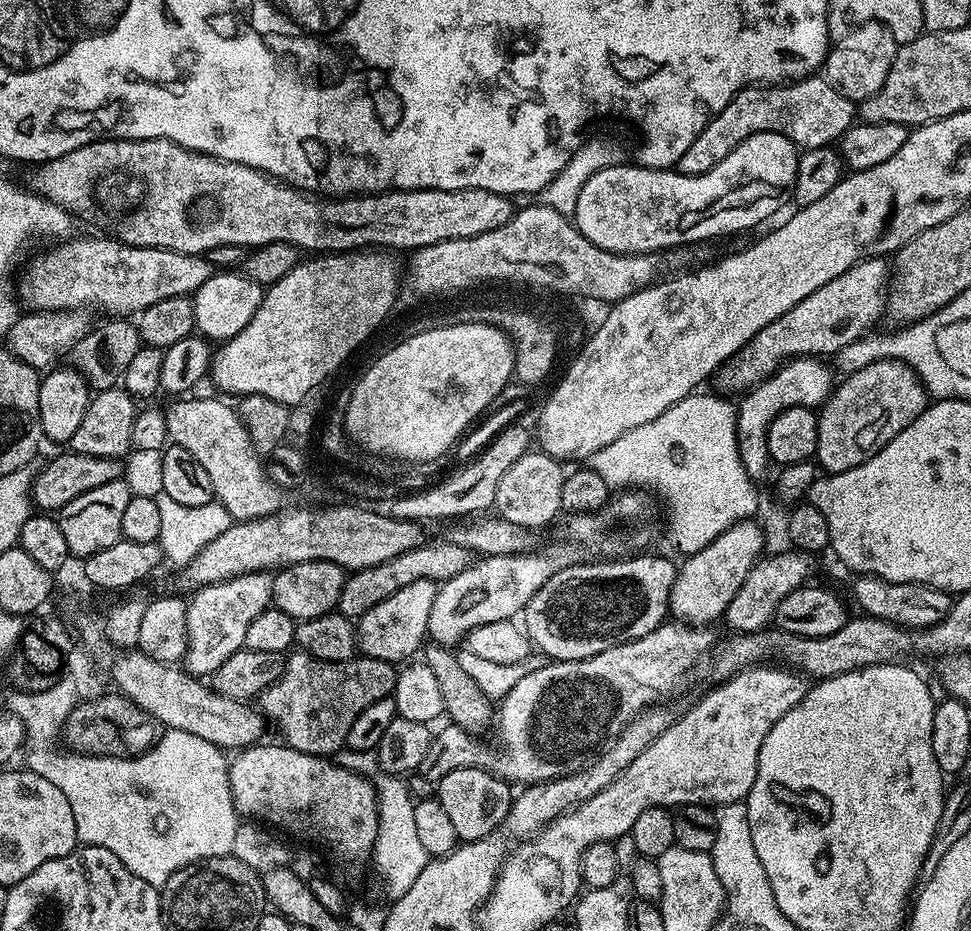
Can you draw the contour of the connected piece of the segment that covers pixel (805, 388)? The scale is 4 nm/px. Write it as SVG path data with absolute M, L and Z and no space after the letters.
M815 357L789 360L774 375L763 380L741 397L742 402L736 408L736 437L738 438L739 456L742 458L743 468L752 480L760 482L767 477L763 472L760 472L760 464L769 462L765 438L768 426L774 417L782 410L794 406L811 409L821 407L831 395L834 387L833 373L823 364L825 363L821 359Z

